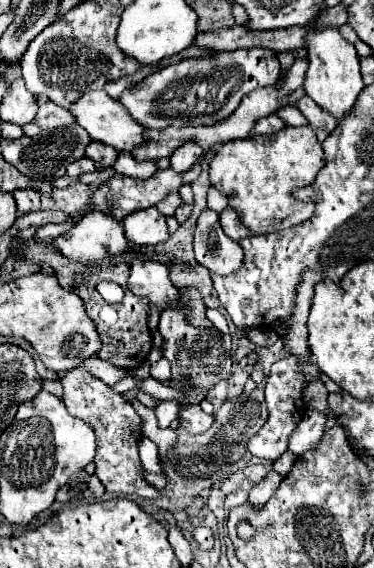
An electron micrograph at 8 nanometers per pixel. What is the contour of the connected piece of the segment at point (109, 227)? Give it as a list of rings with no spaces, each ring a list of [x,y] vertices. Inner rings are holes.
[[[100,210],[86,214],[68,234],[58,236],[54,242],[64,256],[78,262],[96,262],[128,250],[122,222]]]

